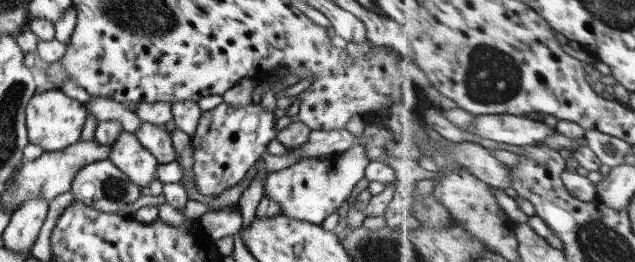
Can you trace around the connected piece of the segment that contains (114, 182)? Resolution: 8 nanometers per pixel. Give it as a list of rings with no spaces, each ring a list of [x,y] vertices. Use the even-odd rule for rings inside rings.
[[[109,159],[82,166],[70,191],[76,201],[103,213],[117,213],[146,193]]]

